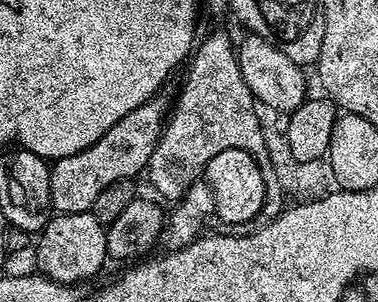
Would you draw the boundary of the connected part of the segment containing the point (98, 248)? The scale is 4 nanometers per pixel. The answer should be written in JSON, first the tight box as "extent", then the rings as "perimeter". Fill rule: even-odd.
{"extent":[35,211,109,285],"perimeter":[[[92,211],[79,214],[62,212],[54,215],[45,227],[41,229],[35,240],[37,267],[40,275],[51,278],[60,284],[80,285],[80,280],[89,280],[101,267],[109,256],[106,225],[98,222]]]}

